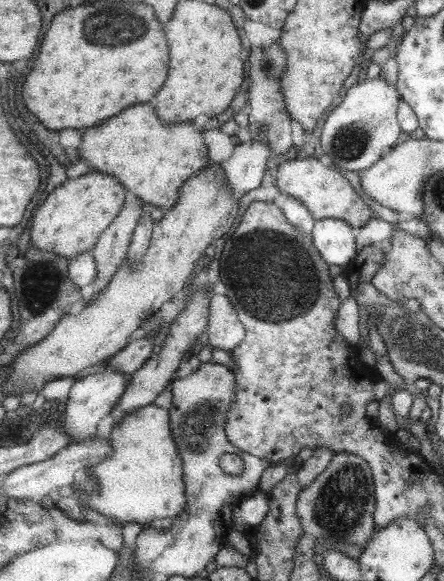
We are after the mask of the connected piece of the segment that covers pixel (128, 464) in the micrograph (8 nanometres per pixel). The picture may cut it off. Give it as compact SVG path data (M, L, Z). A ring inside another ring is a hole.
M150 404L127 413L120 423L114 424L107 439L111 453L86 469L98 482L98 491L58 497L54 507L66 511L77 521L85 520L81 509L88 508L102 515L106 522L116 525L134 522L146 528L152 519L169 517L174 520L185 511L182 462L170 437L166 409Z

